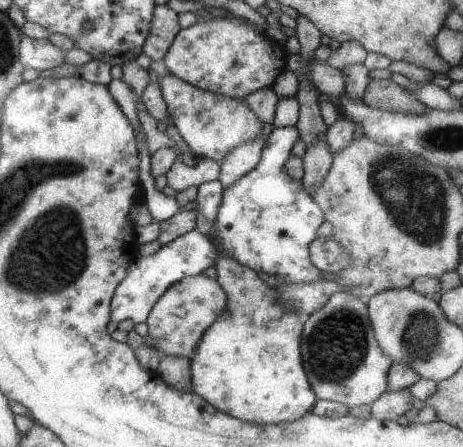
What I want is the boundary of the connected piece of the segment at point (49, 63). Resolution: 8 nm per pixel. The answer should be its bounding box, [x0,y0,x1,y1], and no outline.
[20,36,67,71]

